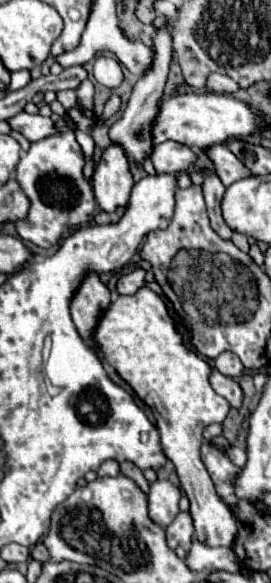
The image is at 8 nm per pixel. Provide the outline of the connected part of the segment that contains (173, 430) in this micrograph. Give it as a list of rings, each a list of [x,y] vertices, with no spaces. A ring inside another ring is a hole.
[[[141,287],[135,295],[127,297],[121,295],[117,297],[117,301],[113,301],[109,305],[109,309],[103,313],[97,329],[95,329],[95,339],[97,339],[97,353],[99,357],[111,365],[127,383],[131,383],[131,387],[137,391],[137,395],[153,409],[155,419],[157,419],[157,427],[159,427],[159,435],[161,435],[161,445],[165,449],[165,455],[175,463],[179,481],[181,481],[181,489],[185,491],[185,495],[191,501],[191,517],[195,523],[195,535],[197,539],[205,541],[207,545],[223,545],[223,547],[231,547],[235,545],[235,531],[237,531],[237,523],[235,523],[235,515],[233,511],[217,497],[217,491],[213,487],[213,481],[201,461],[200,447],[203,443],[203,429],[211,423],[223,423],[223,419],[229,413],[229,403],[225,397],[217,395],[211,387],[211,373],[213,367],[199,357],[187,343],[185,343],[185,333],[183,329],[177,325],[177,321],[173,319],[173,315],[169,313],[167,303],[153,293],[149,287]]]

